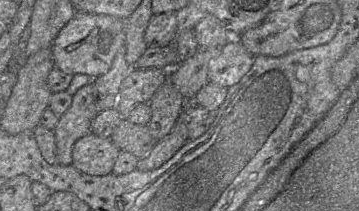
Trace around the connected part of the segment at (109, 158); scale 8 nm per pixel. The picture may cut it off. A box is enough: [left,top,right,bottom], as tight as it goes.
[72,132,120,175]

